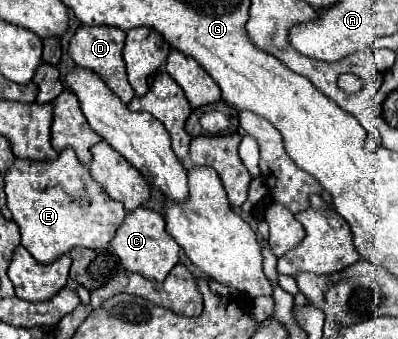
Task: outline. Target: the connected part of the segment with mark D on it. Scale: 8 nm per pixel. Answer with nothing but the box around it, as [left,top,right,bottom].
[68,24,134,104]

